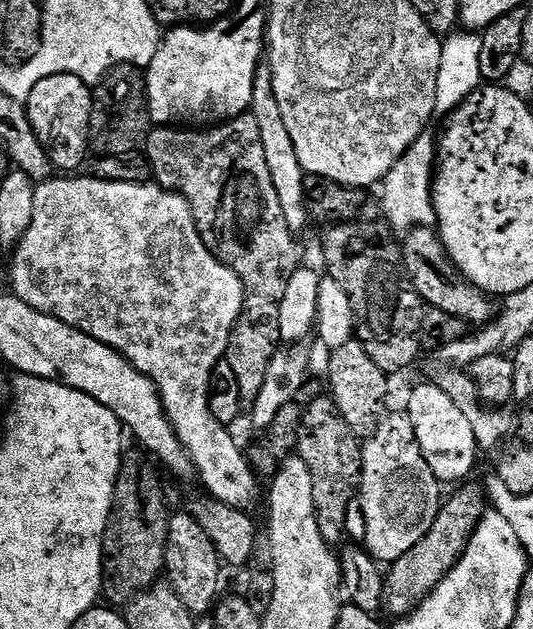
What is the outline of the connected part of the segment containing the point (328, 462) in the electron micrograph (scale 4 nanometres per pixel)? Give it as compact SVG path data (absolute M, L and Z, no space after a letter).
M324 394L314 399L303 409L302 422L299 424L299 436L296 454L306 463L313 479L315 514L318 518L319 533L329 547L337 547L344 536L350 506L355 503L360 475L356 472L356 455L362 448L349 429L344 417L338 413L336 402Z

